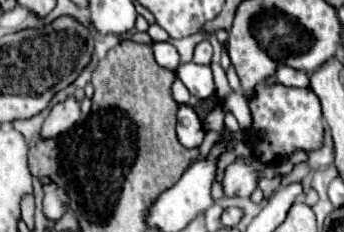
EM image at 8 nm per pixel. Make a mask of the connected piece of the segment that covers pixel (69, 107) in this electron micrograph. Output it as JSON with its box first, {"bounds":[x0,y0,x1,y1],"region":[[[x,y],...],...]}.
{"bounds":[42,96,81,138],"region":[[[68,96],[64,102],[58,102],[42,126],[42,138],[54,138],[56,134],[62,134],[64,130],[72,128],[79,122],[81,116],[80,102],[74,96]]]}

